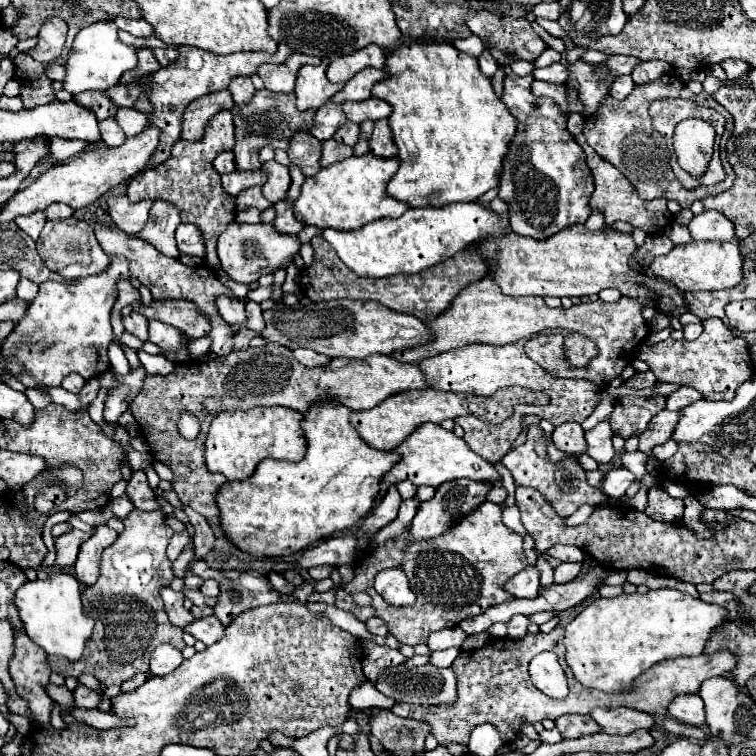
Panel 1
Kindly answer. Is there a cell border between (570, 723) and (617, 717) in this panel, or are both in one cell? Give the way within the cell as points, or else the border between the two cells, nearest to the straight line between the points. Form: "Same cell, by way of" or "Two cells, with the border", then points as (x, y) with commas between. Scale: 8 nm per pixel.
Two cells, with the border (590, 714), (590, 716), (598, 723), (598, 726), (600, 726), (600, 728), (602, 728), (603, 731)

